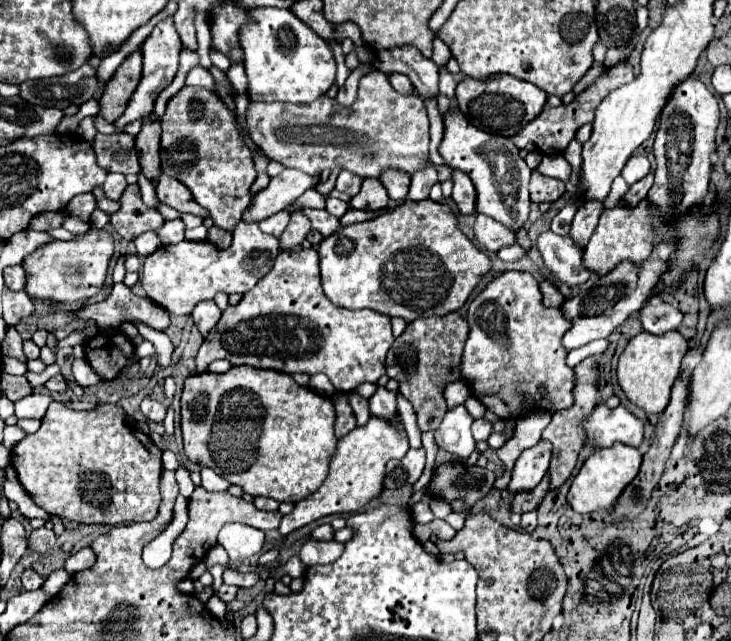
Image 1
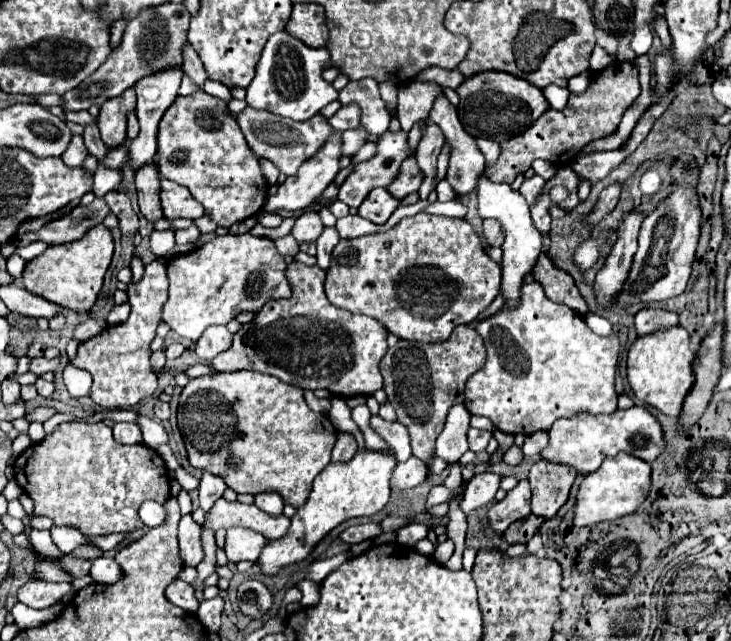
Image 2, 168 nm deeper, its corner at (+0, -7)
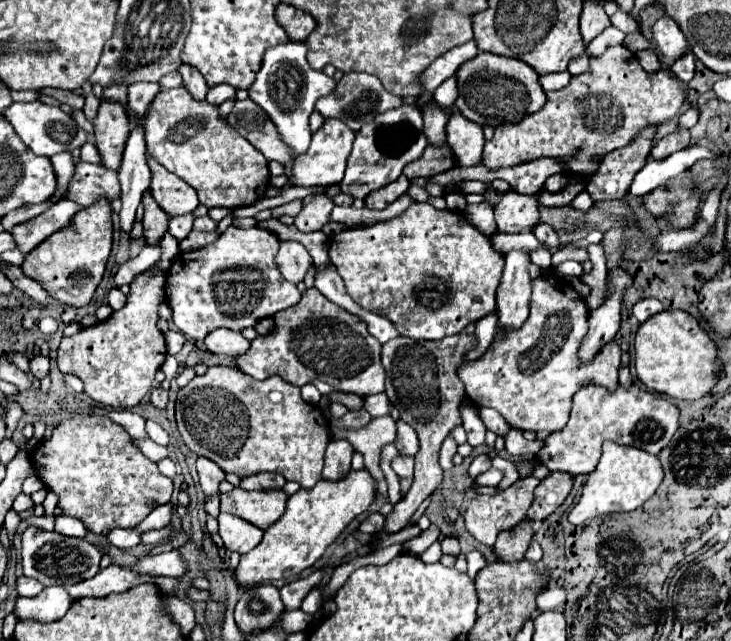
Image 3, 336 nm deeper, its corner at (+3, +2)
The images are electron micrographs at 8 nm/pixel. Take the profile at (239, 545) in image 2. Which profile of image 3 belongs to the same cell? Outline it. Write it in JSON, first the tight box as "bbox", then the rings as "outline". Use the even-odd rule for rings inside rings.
{"bbox":[218,513,264,553],"outline":[[[220,513],[218,525],[220,525],[220,537],[226,549],[238,551],[238,553],[252,551],[262,541],[262,535],[264,535],[264,531],[258,529],[256,525],[228,513]]]}

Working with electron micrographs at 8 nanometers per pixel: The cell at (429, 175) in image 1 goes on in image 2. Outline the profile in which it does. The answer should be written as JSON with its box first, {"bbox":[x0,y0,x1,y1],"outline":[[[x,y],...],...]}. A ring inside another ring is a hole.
{"bbox":[417,122,445,200],"outline":[[[433,122],[425,128],[423,132],[423,138],[417,146],[417,162],[419,162],[419,168],[423,170],[425,174],[425,180],[419,188],[419,196],[421,200],[427,200],[429,192],[433,190],[433,178],[435,178],[435,168],[437,168],[437,156],[441,152],[445,144],[445,138],[443,138],[443,132],[439,130],[439,126],[435,126]]]}

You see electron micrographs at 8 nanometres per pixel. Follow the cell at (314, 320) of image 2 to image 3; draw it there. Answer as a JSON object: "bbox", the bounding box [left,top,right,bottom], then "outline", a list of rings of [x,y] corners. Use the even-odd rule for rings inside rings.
{"bbox":[234,287,386,397],"outline":[[[316,287],[306,289],[296,305],[276,313],[272,319],[274,329],[268,335],[252,339],[248,353],[234,357],[234,365],[240,371],[254,379],[280,375],[284,381],[298,387],[320,379],[330,383],[336,391],[356,393],[360,397],[384,391],[386,373],[380,361],[380,341],[368,333],[360,317],[328,301]]]}

